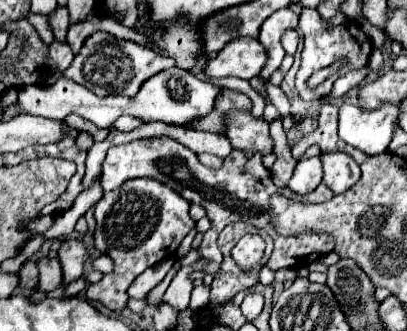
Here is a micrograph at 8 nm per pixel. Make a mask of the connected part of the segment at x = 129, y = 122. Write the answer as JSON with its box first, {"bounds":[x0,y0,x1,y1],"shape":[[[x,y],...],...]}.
{"bounds":[114,116,142,132],"shape":[[[120,116],[120,118],[114,122],[114,126],[116,126],[118,130],[122,130],[122,132],[132,132],[132,130],[136,130],[140,124],[142,124],[142,122],[138,122],[138,118],[134,118],[134,116]]]}

